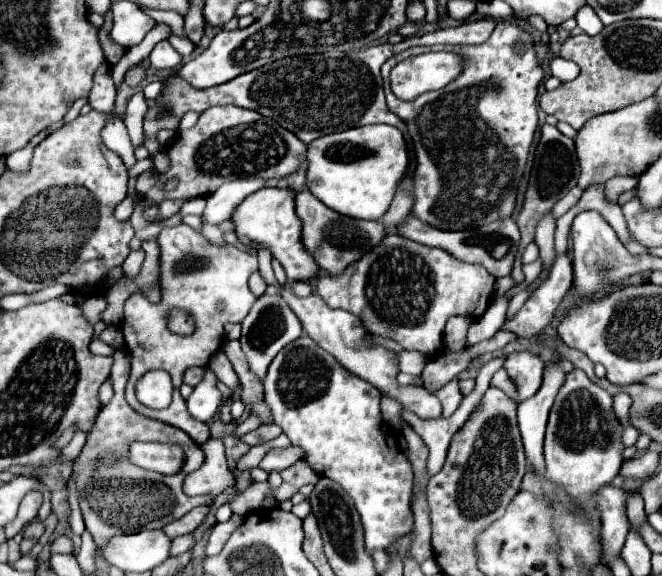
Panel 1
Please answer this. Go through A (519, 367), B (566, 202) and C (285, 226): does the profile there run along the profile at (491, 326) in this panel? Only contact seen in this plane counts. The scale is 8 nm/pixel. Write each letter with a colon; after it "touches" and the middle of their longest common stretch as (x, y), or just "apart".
A: apart
B: apart
C: apart

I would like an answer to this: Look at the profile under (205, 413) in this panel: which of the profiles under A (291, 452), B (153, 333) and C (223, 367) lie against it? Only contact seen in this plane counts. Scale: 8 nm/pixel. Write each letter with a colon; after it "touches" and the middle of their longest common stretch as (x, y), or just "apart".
A: apart
B: touches (192, 415)
C: touches (213, 371)

